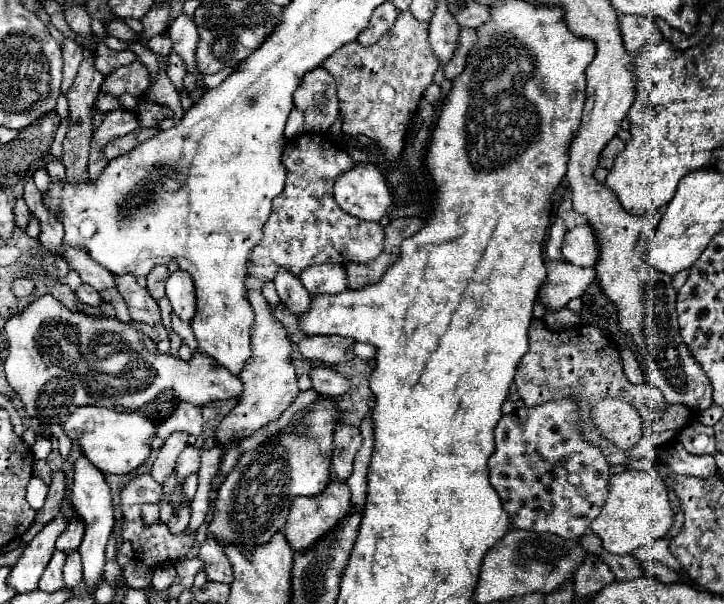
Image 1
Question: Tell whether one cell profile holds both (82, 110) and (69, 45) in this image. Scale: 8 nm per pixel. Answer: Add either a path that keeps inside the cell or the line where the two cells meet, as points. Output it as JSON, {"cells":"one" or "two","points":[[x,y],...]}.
{"cells":"two","points":[[66,94],[72,88],[72,85],[74,84],[76,77],[78,76],[78,71],[83,61],[83,52],[85,48]]}

